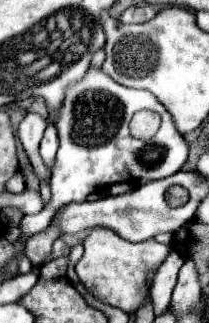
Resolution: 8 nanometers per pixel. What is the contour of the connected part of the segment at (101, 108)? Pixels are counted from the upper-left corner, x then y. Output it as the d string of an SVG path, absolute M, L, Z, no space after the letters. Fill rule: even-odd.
M90 65L90 69L86 71L86 75L80 81L76 81L74 85L68 85L66 99L62 101L62 107L58 111L58 121L54 125L58 129L60 147L58 147L56 165L52 169L52 179L50 179L52 199L46 203L46 207L38 215L24 215L24 219L20 221L22 233L40 233L40 231L44 231L62 205L72 203L72 201L86 201L86 197L90 193L102 191L102 189L106 189L106 187L110 187L114 183L120 183L120 181L132 183L132 181L138 181L142 177L148 179L148 181L154 181L154 179L174 175L176 171L180 171L180 167L184 165L184 161L188 157L188 145L182 139L182 135L176 131L170 113L162 107L162 103L154 95L150 95L150 91L128 89L124 85L118 85L116 81L112 81L112 77L106 77L106 73L102 73L100 67L92 67L92 65ZM138 109L150 109L152 120L160 123L154 137L148 139L148 141L134 139L130 135L130 131L128 131L128 121L132 119L132 115Z

